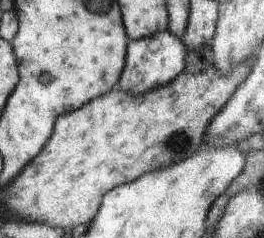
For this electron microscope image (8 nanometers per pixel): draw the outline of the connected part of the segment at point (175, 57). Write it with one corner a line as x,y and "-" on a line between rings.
170,31
154,36
130,40
126,47
126,60
119,83
121,89
129,94
146,94
170,84
179,74
184,73
186,45

